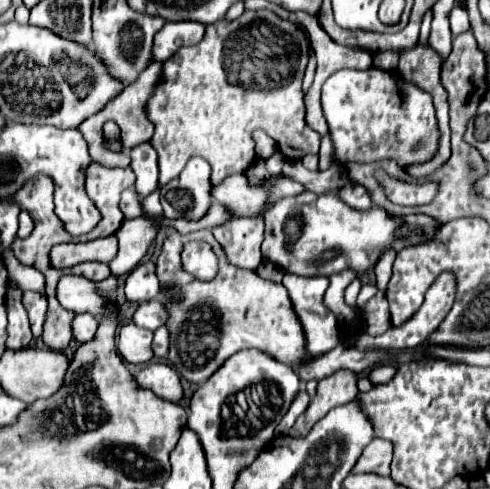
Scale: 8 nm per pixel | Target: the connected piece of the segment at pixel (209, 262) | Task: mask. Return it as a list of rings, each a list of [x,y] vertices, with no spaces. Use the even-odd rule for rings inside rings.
[[[191,241],[181,255],[182,269],[199,281],[210,281],[217,275],[217,257],[205,241]]]

